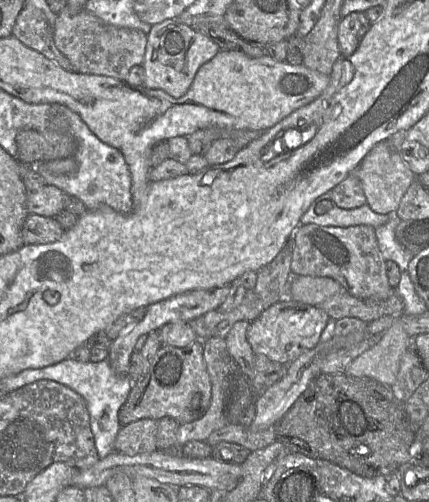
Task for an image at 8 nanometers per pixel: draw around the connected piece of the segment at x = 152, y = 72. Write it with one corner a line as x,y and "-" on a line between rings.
167,19
151,26
147,35
144,62
144,81
148,89
160,89
173,98
182,97
191,86
198,69
211,60
220,47
205,34
181,23

